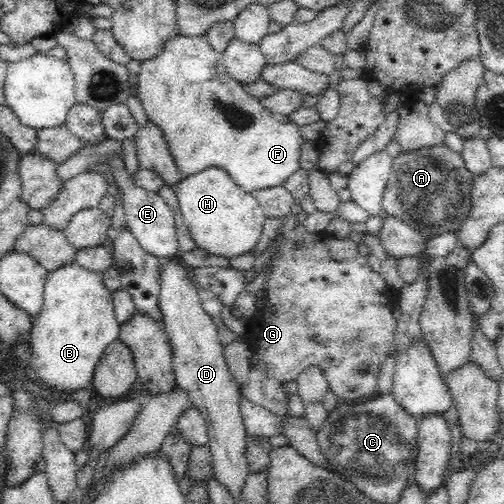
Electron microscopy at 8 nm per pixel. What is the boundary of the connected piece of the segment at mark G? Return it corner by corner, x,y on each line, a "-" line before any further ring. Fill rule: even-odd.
296,212
284,217
280,232
283,232
284,240
272,257
273,273
264,288
267,302
247,324
245,339
253,352
251,363
263,364
271,378
284,382
297,380
305,368
319,366
339,400
355,402
370,398
377,393
381,366
391,351
397,332
394,310
386,296
388,285
380,273
368,265
366,257
358,253
355,240
350,237
342,240
320,238
317,233
310,234
303,229
303,223
297,222
-
312,336
319,336
321,343
312,342

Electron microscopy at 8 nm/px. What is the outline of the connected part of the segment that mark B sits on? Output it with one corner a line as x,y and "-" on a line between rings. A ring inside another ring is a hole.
74,262
61,264
48,273
42,311
32,318
32,354
28,360
30,374
36,376
36,382
42,388
52,386
60,392
89,389
98,360
104,355
106,347
119,340
120,325
115,318
113,292
102,281
102,274
103,272
86,269
84,265
80,266

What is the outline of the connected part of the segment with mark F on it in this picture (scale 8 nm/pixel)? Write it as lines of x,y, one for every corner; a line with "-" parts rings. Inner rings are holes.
206,31
196,36
176,33
168,37
156,56
142,61
141,70
135,76
134,95
142,101
147,119
164,132
174,161
184,171
184,176
218,166
226,169
246,192
284,184
300,166
300,152
305,143
300,131
302,125
292,122
286,115
268,110
260,99
250,97
243,84
230,76
222,53
212,48
206,34

